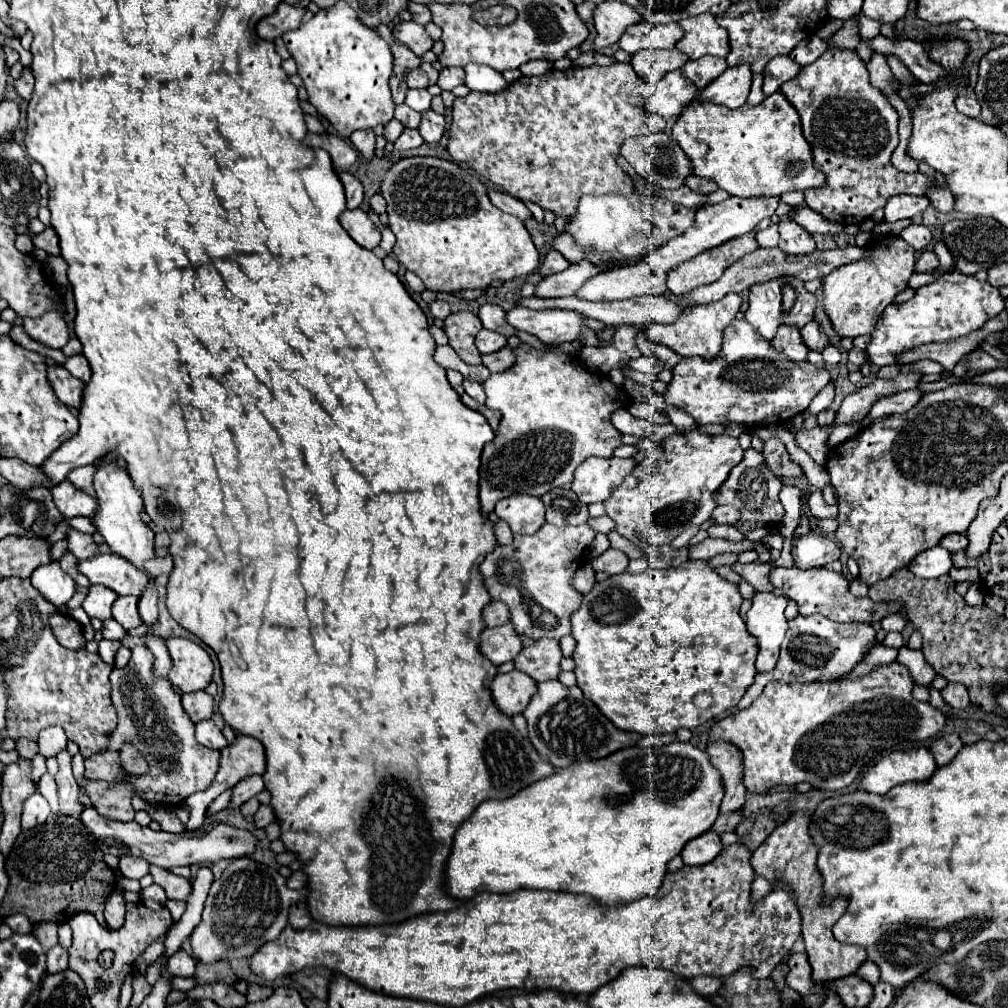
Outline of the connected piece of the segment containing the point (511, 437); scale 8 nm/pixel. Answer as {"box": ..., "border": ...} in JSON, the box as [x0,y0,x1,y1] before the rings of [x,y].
{"box":[479,344,625,512],"border":[[[523,344],[515,350],[517,362],[499,374],[491,374],[483,382],[487,394],[485,406],[499,410],[503,414],[495,438],[483,448],[481,454],[481,482],[479,482],[479,500],[481,512],[493,512],[497,500],[511,494],[529,494],[543,496],[553,488],[569,486],[573,482],[575,468],[589,456],[611,458],[613,450],[621,444],[621,432],[611,424],[613,410],[625,406],[623,388],[615,386],[607,376],[587,372],[577,356],[555,354],[531,348]]]}

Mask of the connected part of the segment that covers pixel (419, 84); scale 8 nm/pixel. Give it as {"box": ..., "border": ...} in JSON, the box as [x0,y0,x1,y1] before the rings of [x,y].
{"box":[407,68,429,88],"border":[[[415,68],[407,76],[407,86],[409,88],[429,88],[429,78],[421,68]]]}

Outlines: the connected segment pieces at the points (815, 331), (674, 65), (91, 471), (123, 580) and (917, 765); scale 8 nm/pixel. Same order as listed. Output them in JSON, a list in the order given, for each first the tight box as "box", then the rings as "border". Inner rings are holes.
[{"box":[801,322,829,352],"border":[[[809,322],[803,330],[801,330],[801,336],[803,336],[803,342],[809,350],[815,350],[815,352],[823,352],[823,348],[829,344],[825,332],[817,326],[817,322]]]},{"box":[631,48,687,84],"border":[[[677,48],[671,50],[639,50],[631,58],[633,70],[651,84],[657,84],[667,72],[679,70],[687,62]]]},{"box":[67,466,97,498],"border":[[[81,466],[81,468],[75,468],[67,474],[67,480],[71,484],[75,484],[75,488],[79,488],[81,492],[87,492],[89,496],[95,498],[95,488],[93,488],[93,476],[95,476],[97,468],[95,466]]]},{"box":[77,552,147,596],"border":[[[99,552],[87,560],[79,560],[77,568],[89,578],[91,584],[103,584],[121,596],[141,596],[143,586],[147,584],[147,576],[115,554]]]},{"box":[861,746,937,794],"border":[[[925,746],[895,750],[883,756],[861,780],[861,788],[871,794],[887,794],[893,786],[927,780],[937,764]]]}]

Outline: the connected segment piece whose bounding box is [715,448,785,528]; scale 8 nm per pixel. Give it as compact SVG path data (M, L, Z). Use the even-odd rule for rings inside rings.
M749 448L743 456L743 460L729 472L729 478L723 482L723 488L715 492L715 502L717 504L733 504L741 512L741 522L753 522L753 524L763 524L763 526L779 526L783 522L783 504L779 502L779 490L783 486L783 480L775 476L767 464L763 464L761 452L755 452Z

